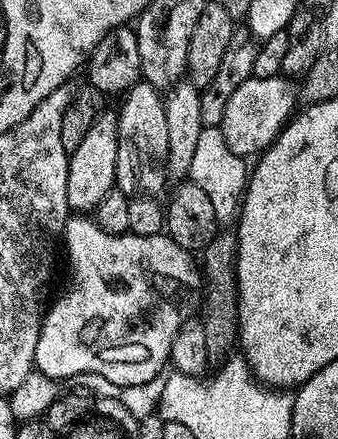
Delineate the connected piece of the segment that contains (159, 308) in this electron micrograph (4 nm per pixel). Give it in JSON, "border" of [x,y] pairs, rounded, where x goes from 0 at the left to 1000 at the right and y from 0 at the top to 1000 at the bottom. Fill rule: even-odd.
{"border":[[[213,492],[204,494],[201,508],[189,513],[183,526],[183,560],[201,567],[201,624],[213,631],[213,645],[201,651],[201,663],[169,683],[166,690],[145,695],[136,706],[130,736],[112,765],[112,793],[107,795],[104,841],[115,850],[157,866],[178,861],[225,861],[287,852],[296,861],[311,861],[331,879],[393,879],[396,875],[432,875],[432,866],[456,866],[476,859],[482,834],[494,836],[503,825],[503,793],[515,784],[515,765],[527,765],[533,745],[550,731],[550,715],[521,706],[521,688],[544,697],[556,688],[556,677],[568,670],[568,642],[556,633],[583,631],[586,606],[568,599],[571,581],[544,569],[515,547],[500,542],[494,531],[459,533],[456,538],[408,538],[405,533],[320,533],[287,508],[272,492]],[[497,615],[544,615],[556,633],[533,633],[521,642],[521,679],[497,670]]]}

